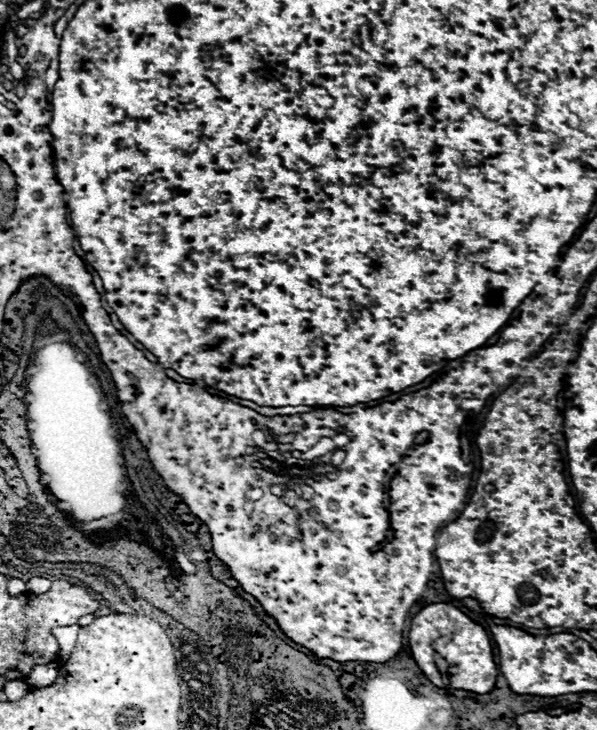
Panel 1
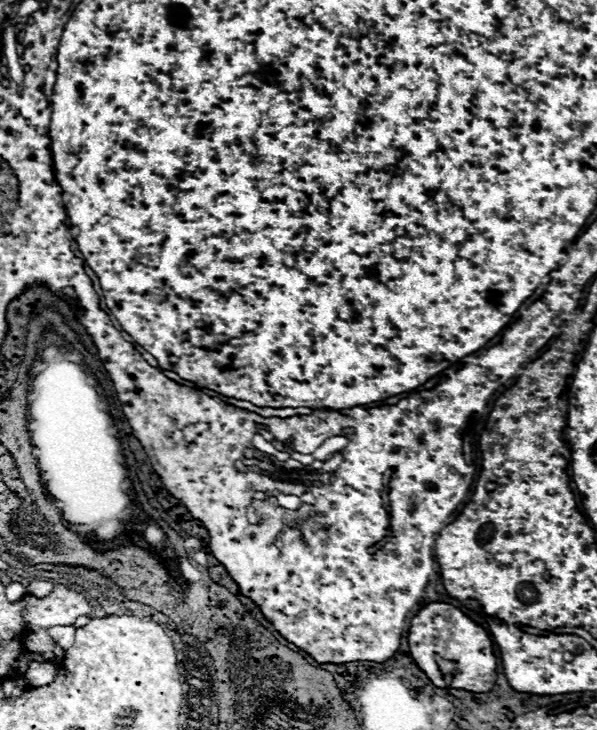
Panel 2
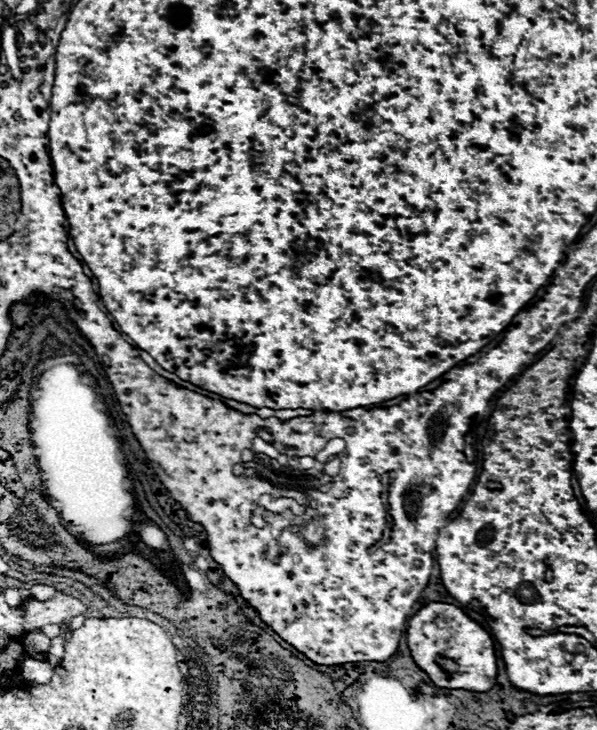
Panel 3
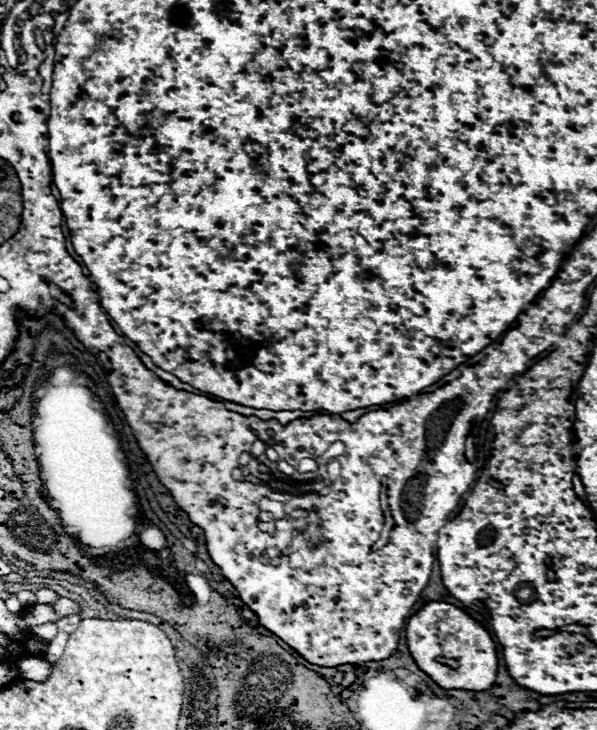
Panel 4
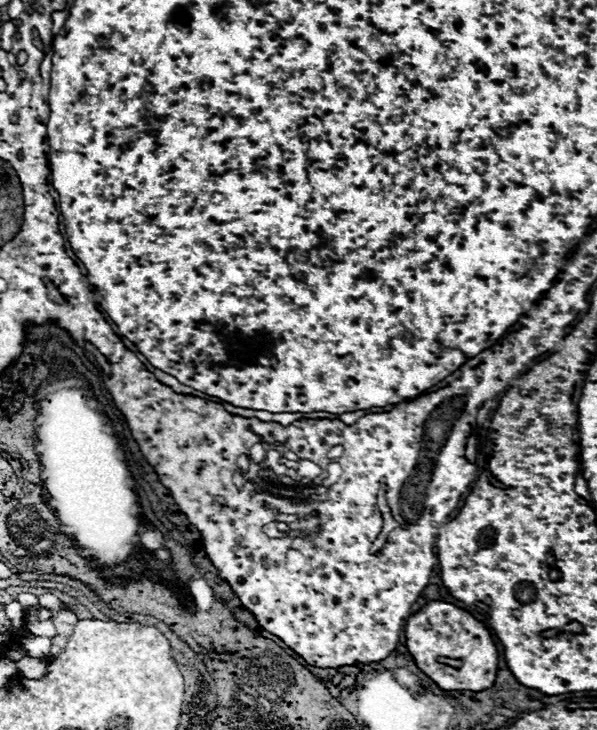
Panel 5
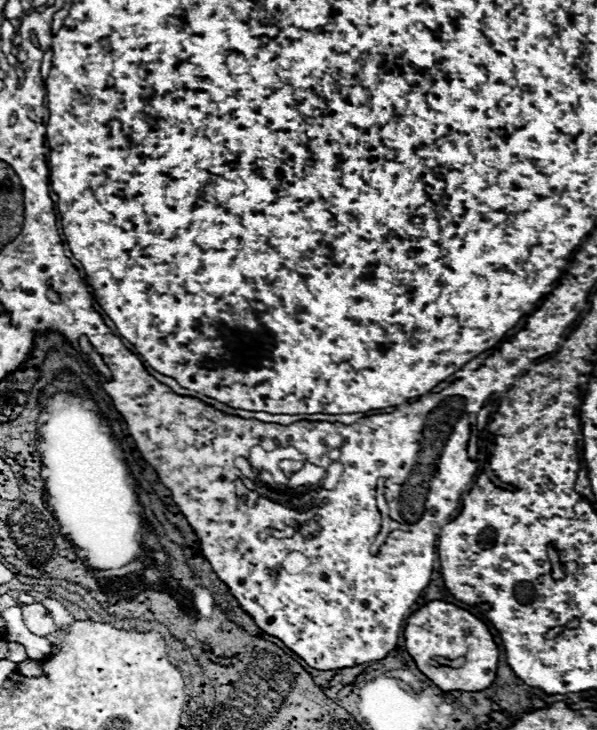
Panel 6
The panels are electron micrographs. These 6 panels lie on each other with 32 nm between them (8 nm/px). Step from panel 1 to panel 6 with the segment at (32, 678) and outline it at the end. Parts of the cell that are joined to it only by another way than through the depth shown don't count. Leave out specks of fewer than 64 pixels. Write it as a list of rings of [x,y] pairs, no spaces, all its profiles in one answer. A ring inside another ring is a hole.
[[[26,658],[18,664],[18,672],[24,674],[24,676],[40,676],[42,674],[42,662]]]

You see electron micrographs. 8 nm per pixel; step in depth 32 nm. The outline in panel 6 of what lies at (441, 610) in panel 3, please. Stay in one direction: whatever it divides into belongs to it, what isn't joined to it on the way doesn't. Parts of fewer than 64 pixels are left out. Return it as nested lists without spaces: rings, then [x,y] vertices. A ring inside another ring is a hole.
[[[432,600],[406,620],[404,638],[406,650],[414,658],[418,670],[426,674],[444,692],[450,690],[480,692],[492,686],[496,678],[498,646],[494,642],[494,636],[490,634],[488,626],[468,610],[462,610],[442,600]],[[442,658],[452,664],[444,664]]]

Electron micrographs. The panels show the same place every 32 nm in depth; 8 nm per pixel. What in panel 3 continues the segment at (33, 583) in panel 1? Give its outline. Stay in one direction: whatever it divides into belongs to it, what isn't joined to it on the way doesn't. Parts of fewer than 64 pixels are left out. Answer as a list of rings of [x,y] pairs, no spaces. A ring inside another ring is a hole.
[[[34,584],[30,588],[30,594],[36,598],[36,600],[48,600],[52,594],[54,594],[54,588],[48,586],[48,584]]]

